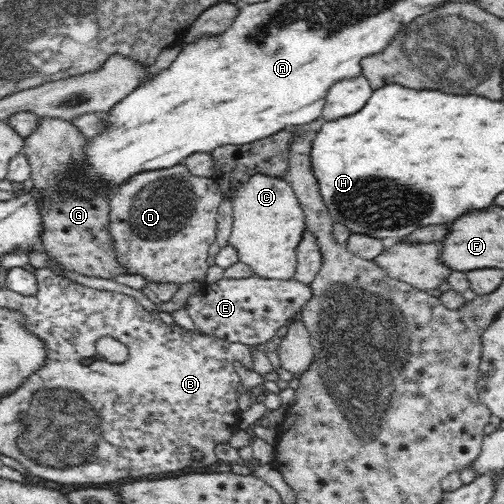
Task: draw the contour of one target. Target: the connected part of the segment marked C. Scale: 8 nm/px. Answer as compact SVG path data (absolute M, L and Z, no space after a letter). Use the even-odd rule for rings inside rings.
M255 174L236 192L229 244L256 275L267 279L292 279L297 266L297 248L303 241L307 222L300 202L284 177Z

